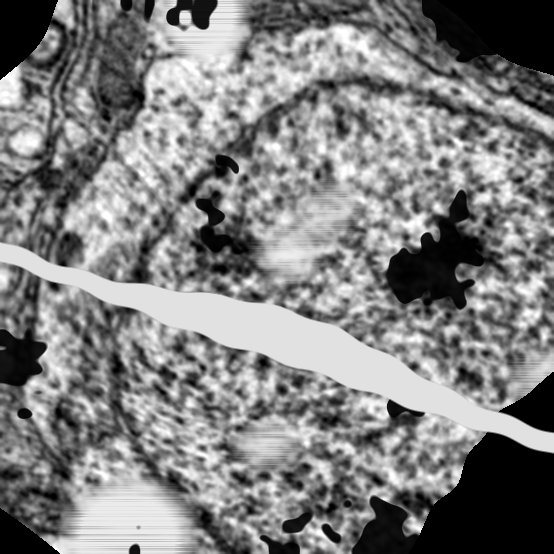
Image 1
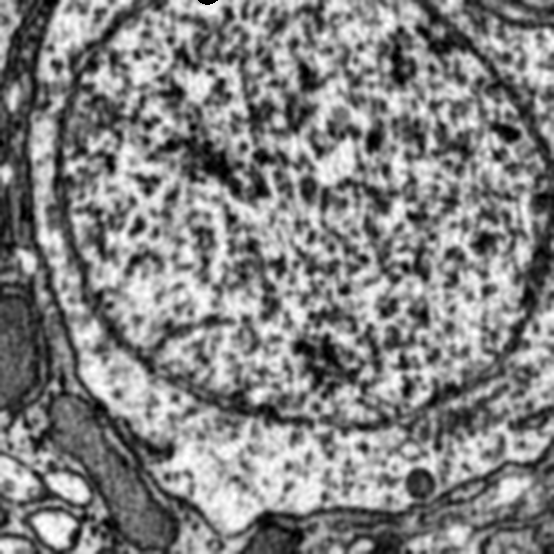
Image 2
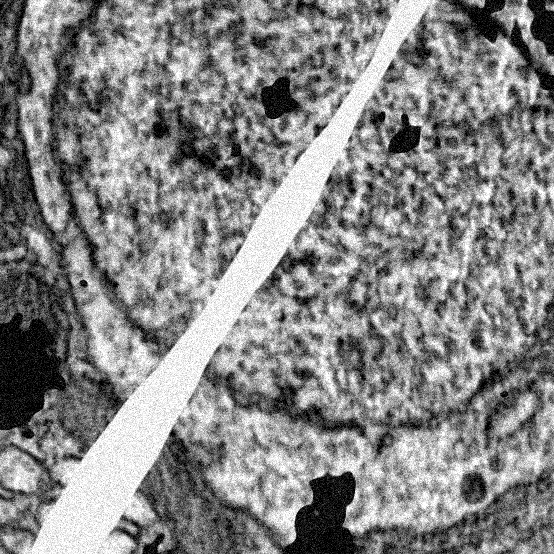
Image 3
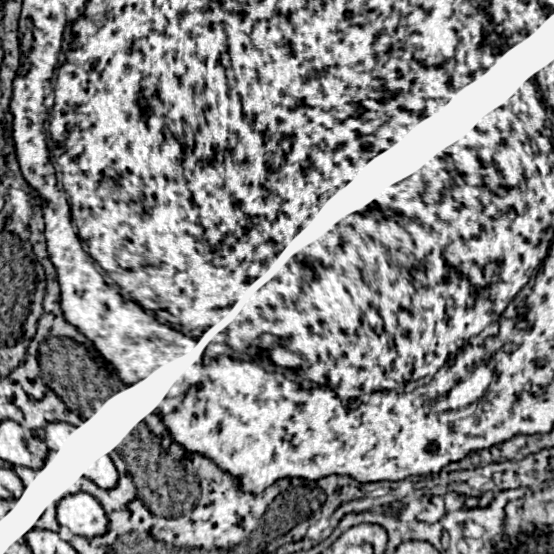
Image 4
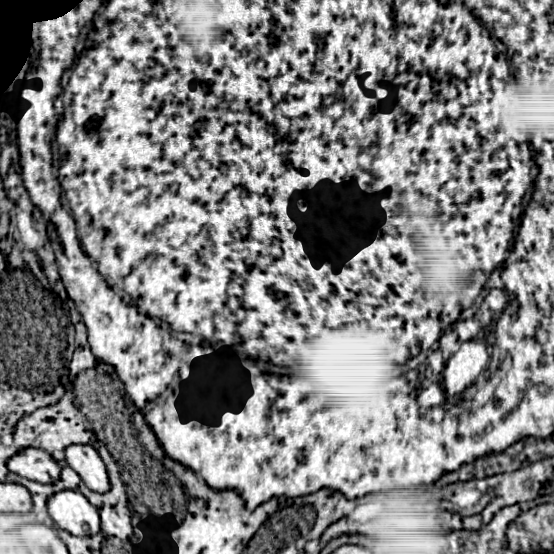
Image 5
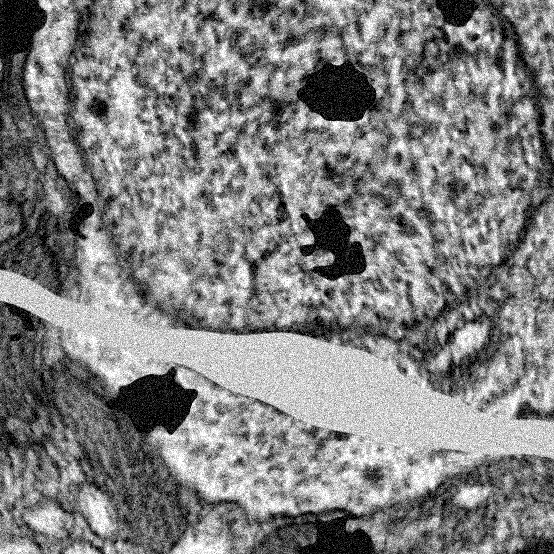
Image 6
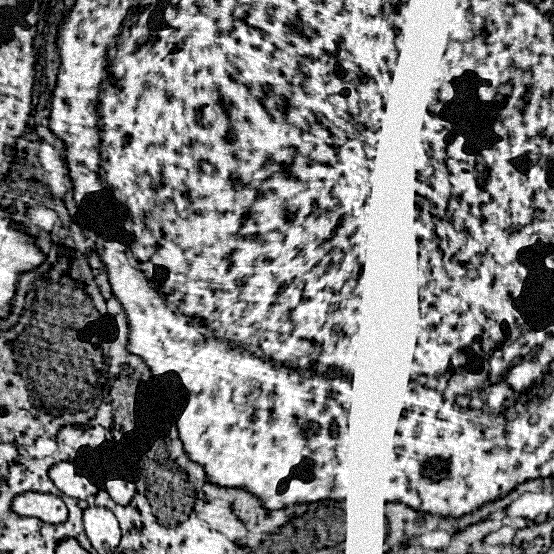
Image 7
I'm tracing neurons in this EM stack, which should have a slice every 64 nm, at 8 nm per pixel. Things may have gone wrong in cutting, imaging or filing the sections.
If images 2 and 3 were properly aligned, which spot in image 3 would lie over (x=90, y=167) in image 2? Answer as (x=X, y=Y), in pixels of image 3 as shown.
(x=83, y=150)

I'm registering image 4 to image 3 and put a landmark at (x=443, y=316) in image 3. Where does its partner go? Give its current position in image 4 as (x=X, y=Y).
(x=418, y=290)

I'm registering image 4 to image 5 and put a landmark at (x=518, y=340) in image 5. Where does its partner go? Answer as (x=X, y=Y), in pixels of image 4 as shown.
(x=520, y=362)

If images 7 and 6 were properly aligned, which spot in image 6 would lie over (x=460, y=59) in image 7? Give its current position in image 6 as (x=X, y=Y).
(x=388, y=13)

